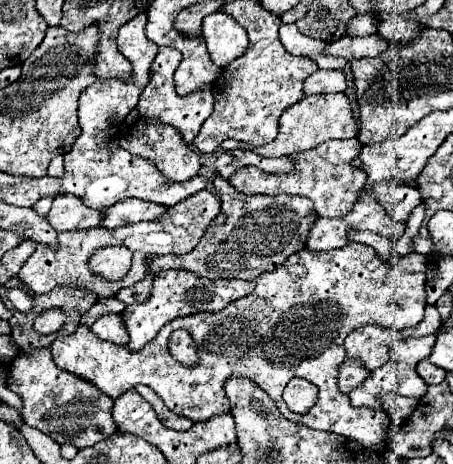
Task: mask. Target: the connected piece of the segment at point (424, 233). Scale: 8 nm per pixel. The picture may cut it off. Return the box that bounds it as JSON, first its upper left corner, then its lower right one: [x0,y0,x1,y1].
[412,223,432,255]

